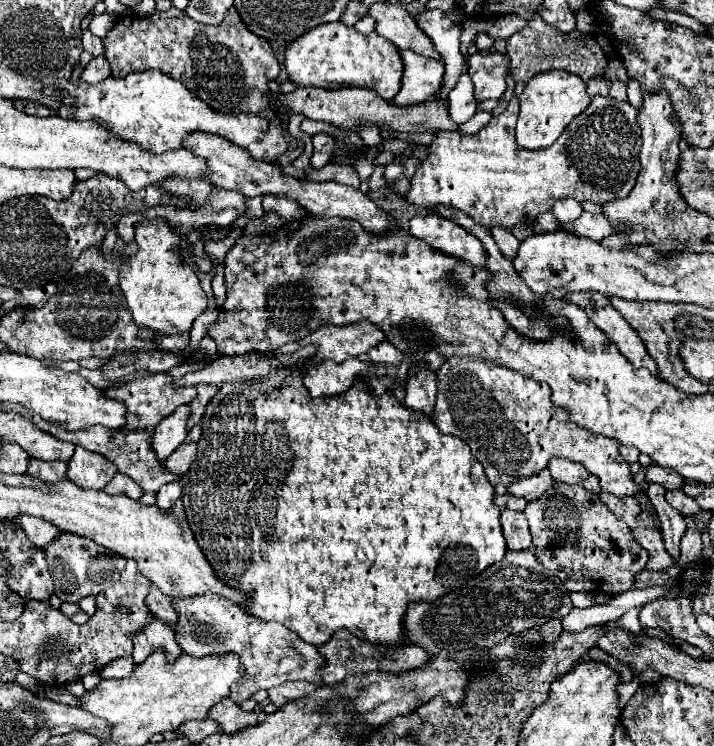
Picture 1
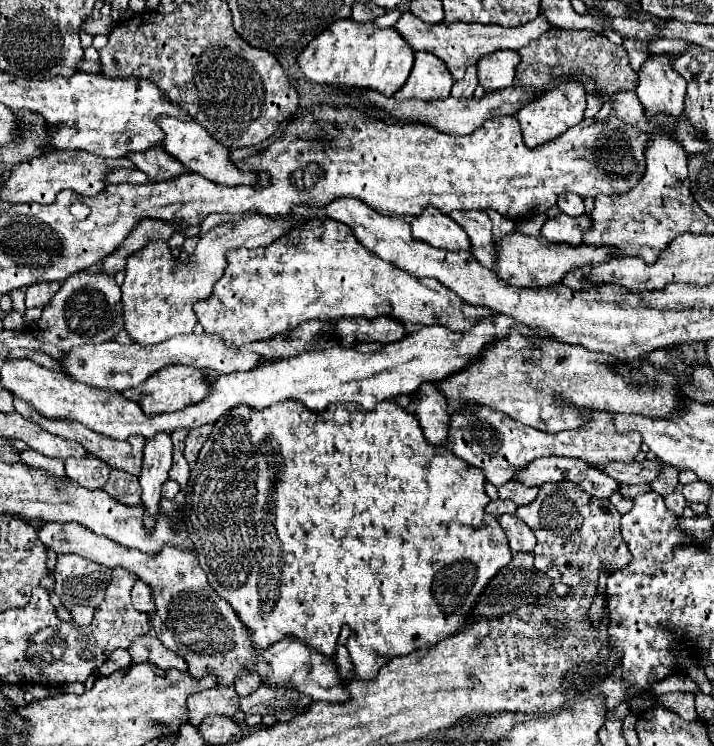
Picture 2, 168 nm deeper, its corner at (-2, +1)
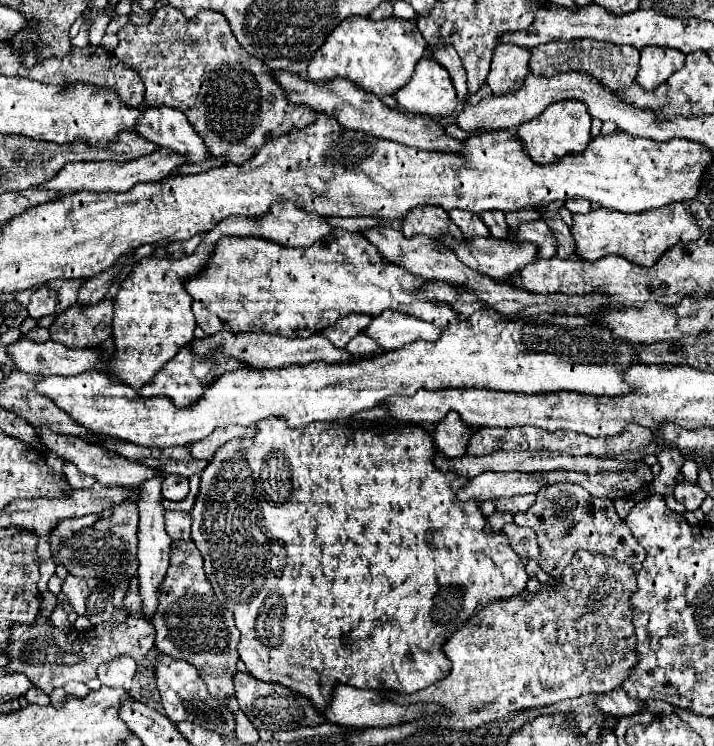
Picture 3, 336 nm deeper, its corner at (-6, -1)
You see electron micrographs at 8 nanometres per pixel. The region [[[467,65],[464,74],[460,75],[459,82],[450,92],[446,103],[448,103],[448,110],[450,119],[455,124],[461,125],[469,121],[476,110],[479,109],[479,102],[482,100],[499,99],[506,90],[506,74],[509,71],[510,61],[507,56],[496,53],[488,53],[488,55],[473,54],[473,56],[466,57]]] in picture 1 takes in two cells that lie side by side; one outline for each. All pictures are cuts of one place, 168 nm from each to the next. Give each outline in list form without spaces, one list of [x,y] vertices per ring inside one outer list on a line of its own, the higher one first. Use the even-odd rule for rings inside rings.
[[[496,52],[484,56],[476,53],[466,59],[466,71],[474,85],[476,101],[499,99],[507,86],[505,78],[509,71],[509,58]]]
[[[466,70],[460,75],[456,86],[453,86],[446,103],[448,103],[450,119],[455,124],[461,125],[476,114],[479,104],[475,99],[474,85]]]

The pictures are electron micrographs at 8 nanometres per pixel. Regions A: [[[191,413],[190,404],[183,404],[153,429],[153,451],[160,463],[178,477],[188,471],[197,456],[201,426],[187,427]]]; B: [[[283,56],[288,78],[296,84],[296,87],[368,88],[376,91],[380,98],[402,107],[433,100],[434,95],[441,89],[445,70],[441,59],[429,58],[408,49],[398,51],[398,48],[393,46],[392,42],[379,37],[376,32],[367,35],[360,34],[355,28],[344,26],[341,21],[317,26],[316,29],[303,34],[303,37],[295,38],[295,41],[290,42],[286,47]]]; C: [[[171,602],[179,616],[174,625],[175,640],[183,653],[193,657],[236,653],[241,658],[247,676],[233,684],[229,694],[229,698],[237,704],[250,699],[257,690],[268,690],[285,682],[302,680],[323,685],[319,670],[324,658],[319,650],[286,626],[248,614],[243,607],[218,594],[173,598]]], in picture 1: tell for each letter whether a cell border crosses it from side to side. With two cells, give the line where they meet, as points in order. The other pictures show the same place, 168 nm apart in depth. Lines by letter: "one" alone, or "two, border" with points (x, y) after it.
A: two, border (189, 429), (184, 439), (164, 460), (164, 463)
B: two, border (400, 51), (399, 56), (402, 63), (400, 86), (391, 101)
C: one

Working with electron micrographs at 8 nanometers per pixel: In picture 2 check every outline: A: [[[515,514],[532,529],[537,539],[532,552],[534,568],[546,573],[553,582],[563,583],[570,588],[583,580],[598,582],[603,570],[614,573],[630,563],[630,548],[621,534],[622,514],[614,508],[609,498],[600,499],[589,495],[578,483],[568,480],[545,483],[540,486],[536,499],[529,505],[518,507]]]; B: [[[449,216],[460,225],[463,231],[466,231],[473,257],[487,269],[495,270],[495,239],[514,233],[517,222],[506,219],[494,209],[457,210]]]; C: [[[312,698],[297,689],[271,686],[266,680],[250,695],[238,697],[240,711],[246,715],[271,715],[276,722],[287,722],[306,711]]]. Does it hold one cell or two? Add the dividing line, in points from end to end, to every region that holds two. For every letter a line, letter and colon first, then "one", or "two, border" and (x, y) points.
A: one
B: two, border (485, 211), (492, 225), (492, 237), (494, 239)
C: one

